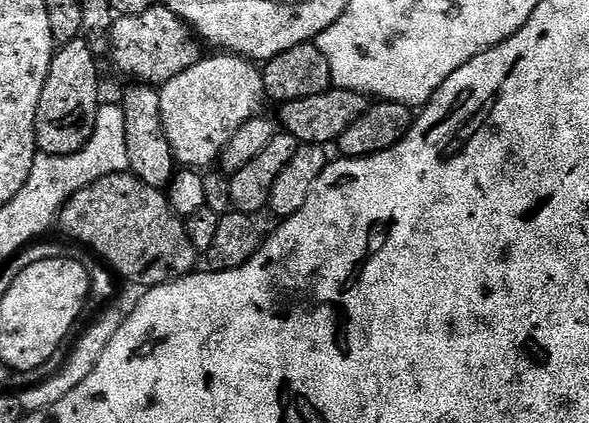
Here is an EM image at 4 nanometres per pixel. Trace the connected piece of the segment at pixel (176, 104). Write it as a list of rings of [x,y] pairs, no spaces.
[[[214,52],[209,56],[203,56],[198,63],[192,68],[188,68],[184,72],[180,72],[180,76],[176,76],[172,80],[168,80],[158,90],[160,96],[160,116],[164,120],[164,132],[168,136],[168,144],[172,148],[174,153],[175,163],[182,168],[202,168],[200,166],[208,166],[204,168],[210,168],[210,166],[219,161],[222,156],[222,149],[228,144],[228,140],[232,140],[232,136],[236,136],[236,132],[240,132],[240,124],[244,124],[249,118],[255,117],[259,113],[258,110],[264,103],[264,91],[262,88],[262,72],[257,65],[251,64],[247,59],[240,58],[236,54],[228,54],[225,52]]]

